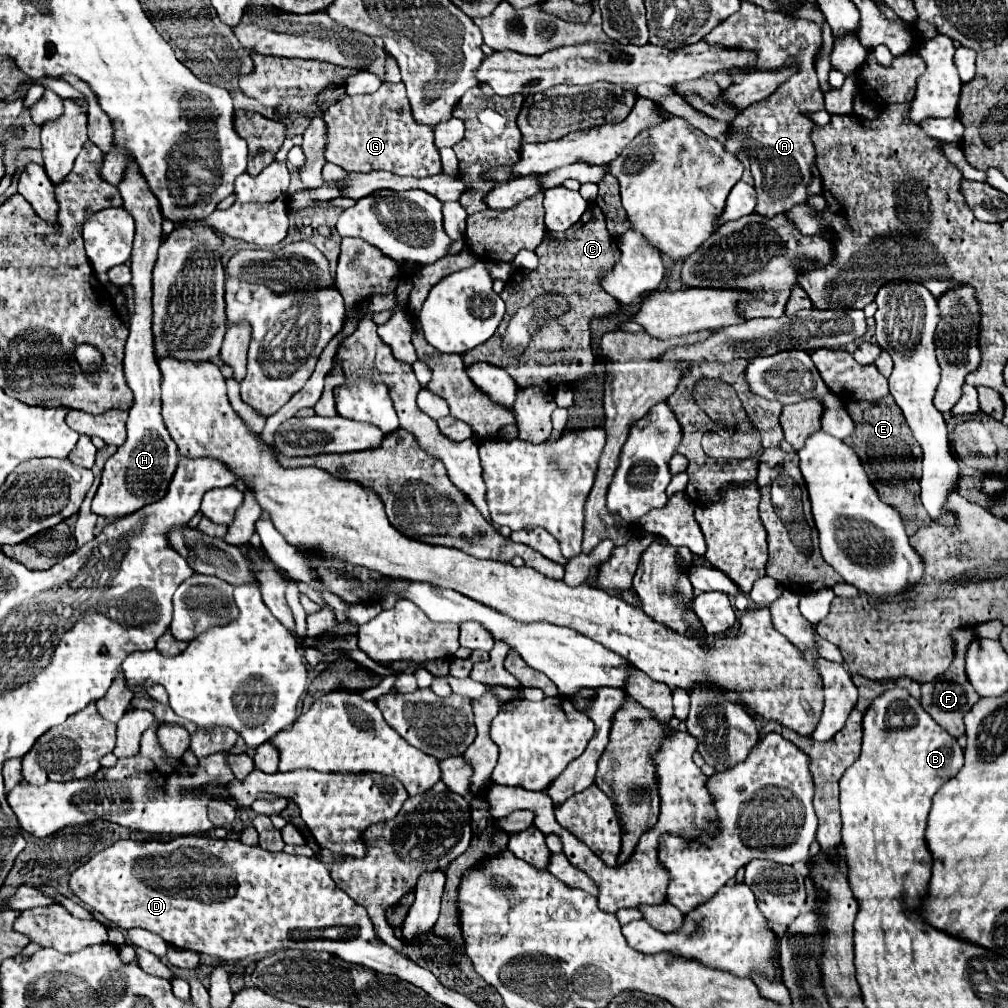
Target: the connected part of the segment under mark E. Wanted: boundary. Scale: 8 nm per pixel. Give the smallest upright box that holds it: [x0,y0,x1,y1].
[847,395,931,535]

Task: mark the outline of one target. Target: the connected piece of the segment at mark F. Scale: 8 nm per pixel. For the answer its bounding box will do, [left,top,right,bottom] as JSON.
[921,629,979,737]

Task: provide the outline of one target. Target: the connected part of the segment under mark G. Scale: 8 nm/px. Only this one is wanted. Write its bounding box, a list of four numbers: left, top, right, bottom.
[321,83,441,177]

